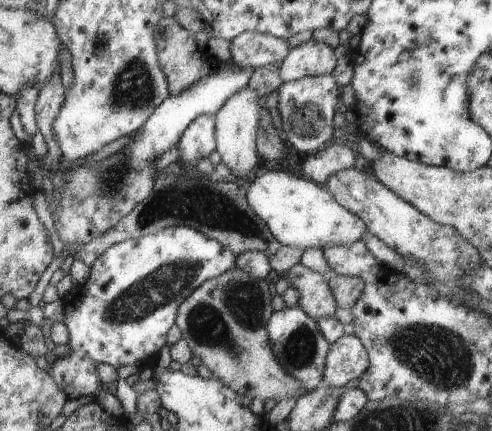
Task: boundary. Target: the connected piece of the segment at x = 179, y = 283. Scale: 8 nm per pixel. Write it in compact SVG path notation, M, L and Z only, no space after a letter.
M173 227L168 228L159 232L156 232L152 235L147 235L138 239L127 239L126 241L120 242L119 244L114 244L111 246L109 250L106 250L97 260L92 264L90 270L90 276L85 280L84 284L75 286L70 292L68 292L64 298L62 298L64 304L64 324L69 331L70 336L70 355L57 358L57 360L49 366L49 364L44 368L44 371L47 371L50 376L55 379L56 384L58 384L63 392L70 399L78 399L81 396L92 396L95 395L95 399L93 402L96 402L97 395L100 391L104 390L104 384L102 384L99 380L99 374L96 371L95 366L99 363L105 363L108 365L112 365L115 369L125 366L131 365L139 360L143 362L143 367L154 366L156 364L156 360L150 360L150 358L154 358L156 354L161 352L161 349L164 346L167 346L166 338L169 330L176 323L178 308L180 304L184 303L184 300L194 292L198 286L201 286L208 278L219 276L228 270L231 270L235 266L236 256L229 252L224 246L221 246L216 240L208 239L203 233L196 231L195 229L189 227Z

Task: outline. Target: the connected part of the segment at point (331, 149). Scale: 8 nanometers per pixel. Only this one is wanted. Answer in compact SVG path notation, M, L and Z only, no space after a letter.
M342 143L328 146L326 150L320 150L315 154L308 155L300 166L300 172L304 179L318 185L324 185L328 176L334 172L358 165L360 157Z

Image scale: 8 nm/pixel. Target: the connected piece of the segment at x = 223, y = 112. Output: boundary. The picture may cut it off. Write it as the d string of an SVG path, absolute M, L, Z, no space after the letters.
M248 84L242 92L236 92L234 96L228 98L228 102L216 114L217 128L215 134L217 146L215 150L222 157L221 162L224 162L233 174L236 174L236 176L244 174L244 183L255 173L259 162L257 135L262 108L260 102L258 102L259 99L258 92L254 92L254 88L250 88Z

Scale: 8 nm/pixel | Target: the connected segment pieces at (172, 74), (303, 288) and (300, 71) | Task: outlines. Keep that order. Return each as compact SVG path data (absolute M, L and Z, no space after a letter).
M175 16L164 17L158 22L156 32L154 32L154 42L156 42L156 48L158 48L158 64L160 64L160 68L165 74L170 94L184 92L186 88L190 88L192 84L196 84L204 76L214 74L216 72L216 66L220 68L224 64L228 66L228 64L232 64L233 62L231 58L226 62L216 60L208 52L208 46L198 44L196 42L196 34L182 28L176 21Z
M299 263L289 271L289 275L285 278L288 278L292 287L300 293L298 307L302 308L307 316L310 316L314 320L321 318L334 318L335 312L339 307L328 287L328 277L313 272Z
M310 39L292 48L280 65L280 80L283 83L309 76L332 74L337 58L334 50L323 42Z

